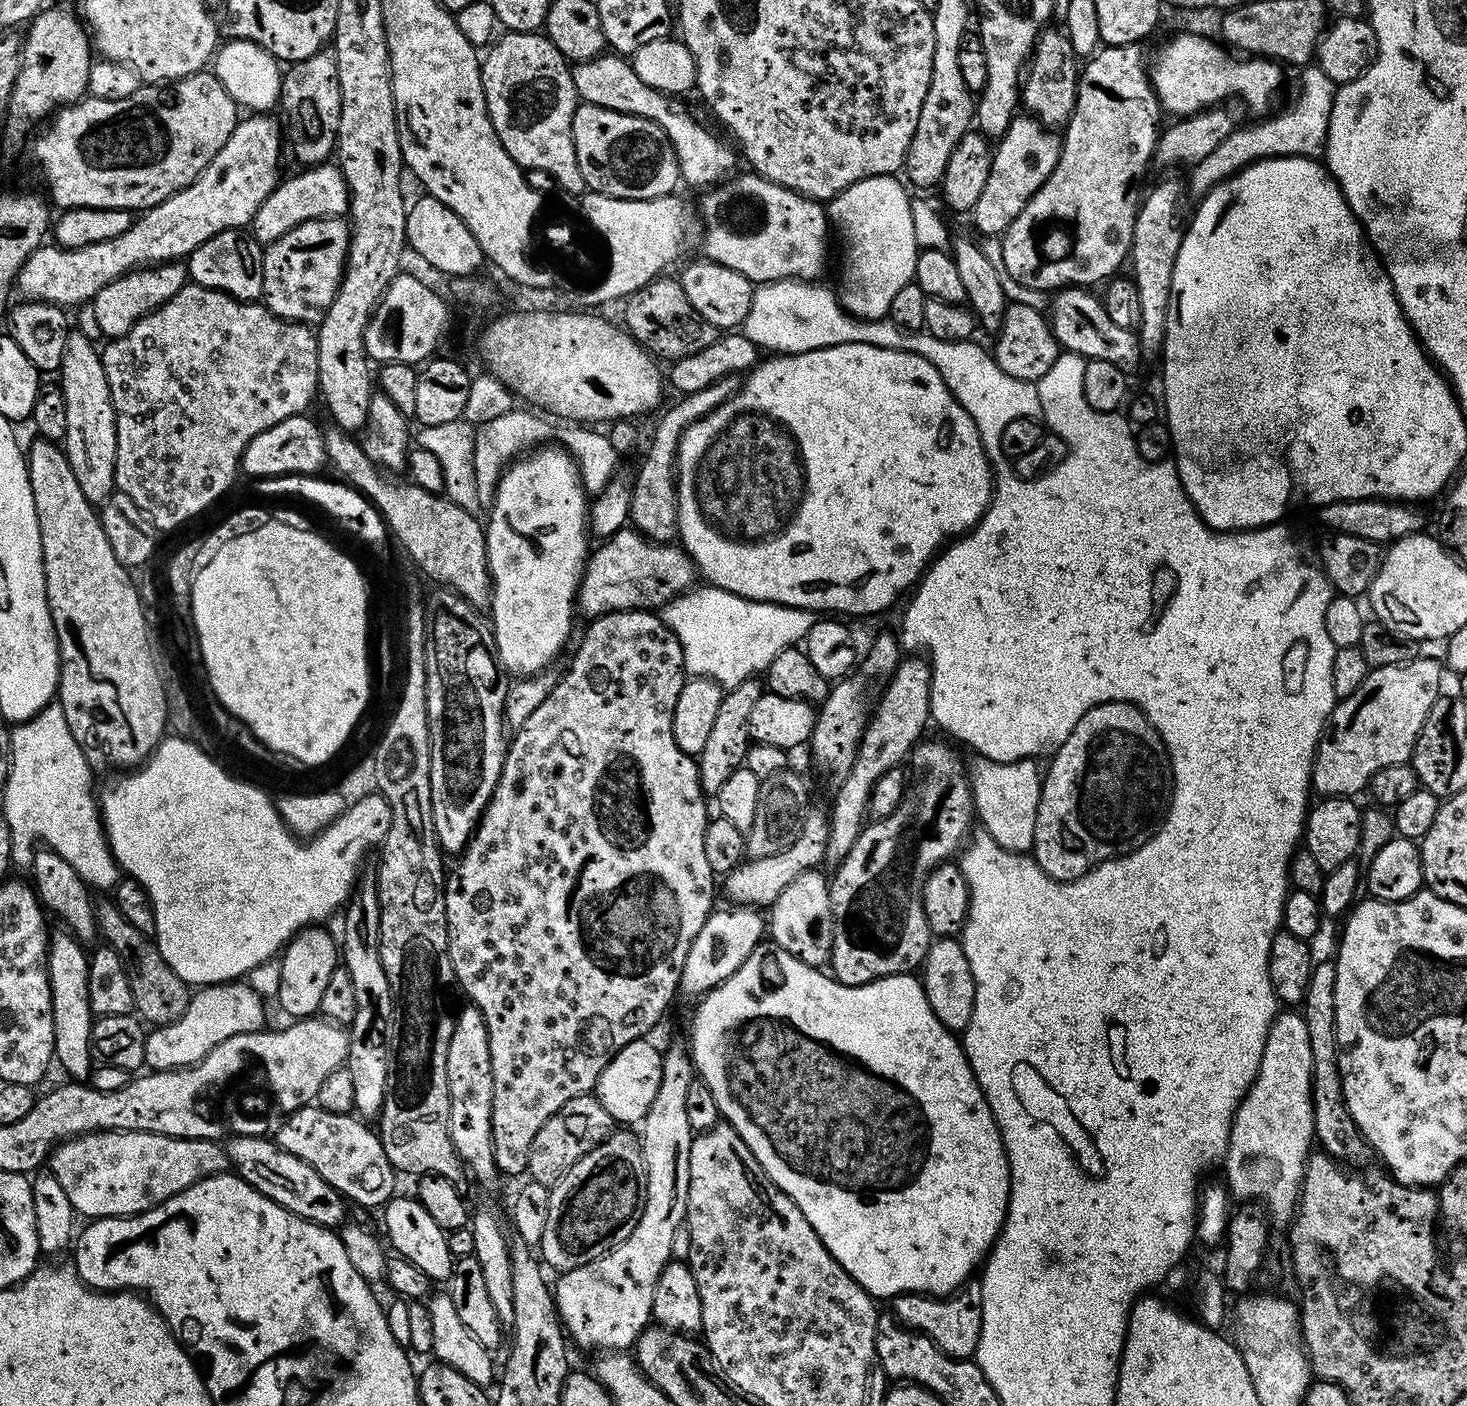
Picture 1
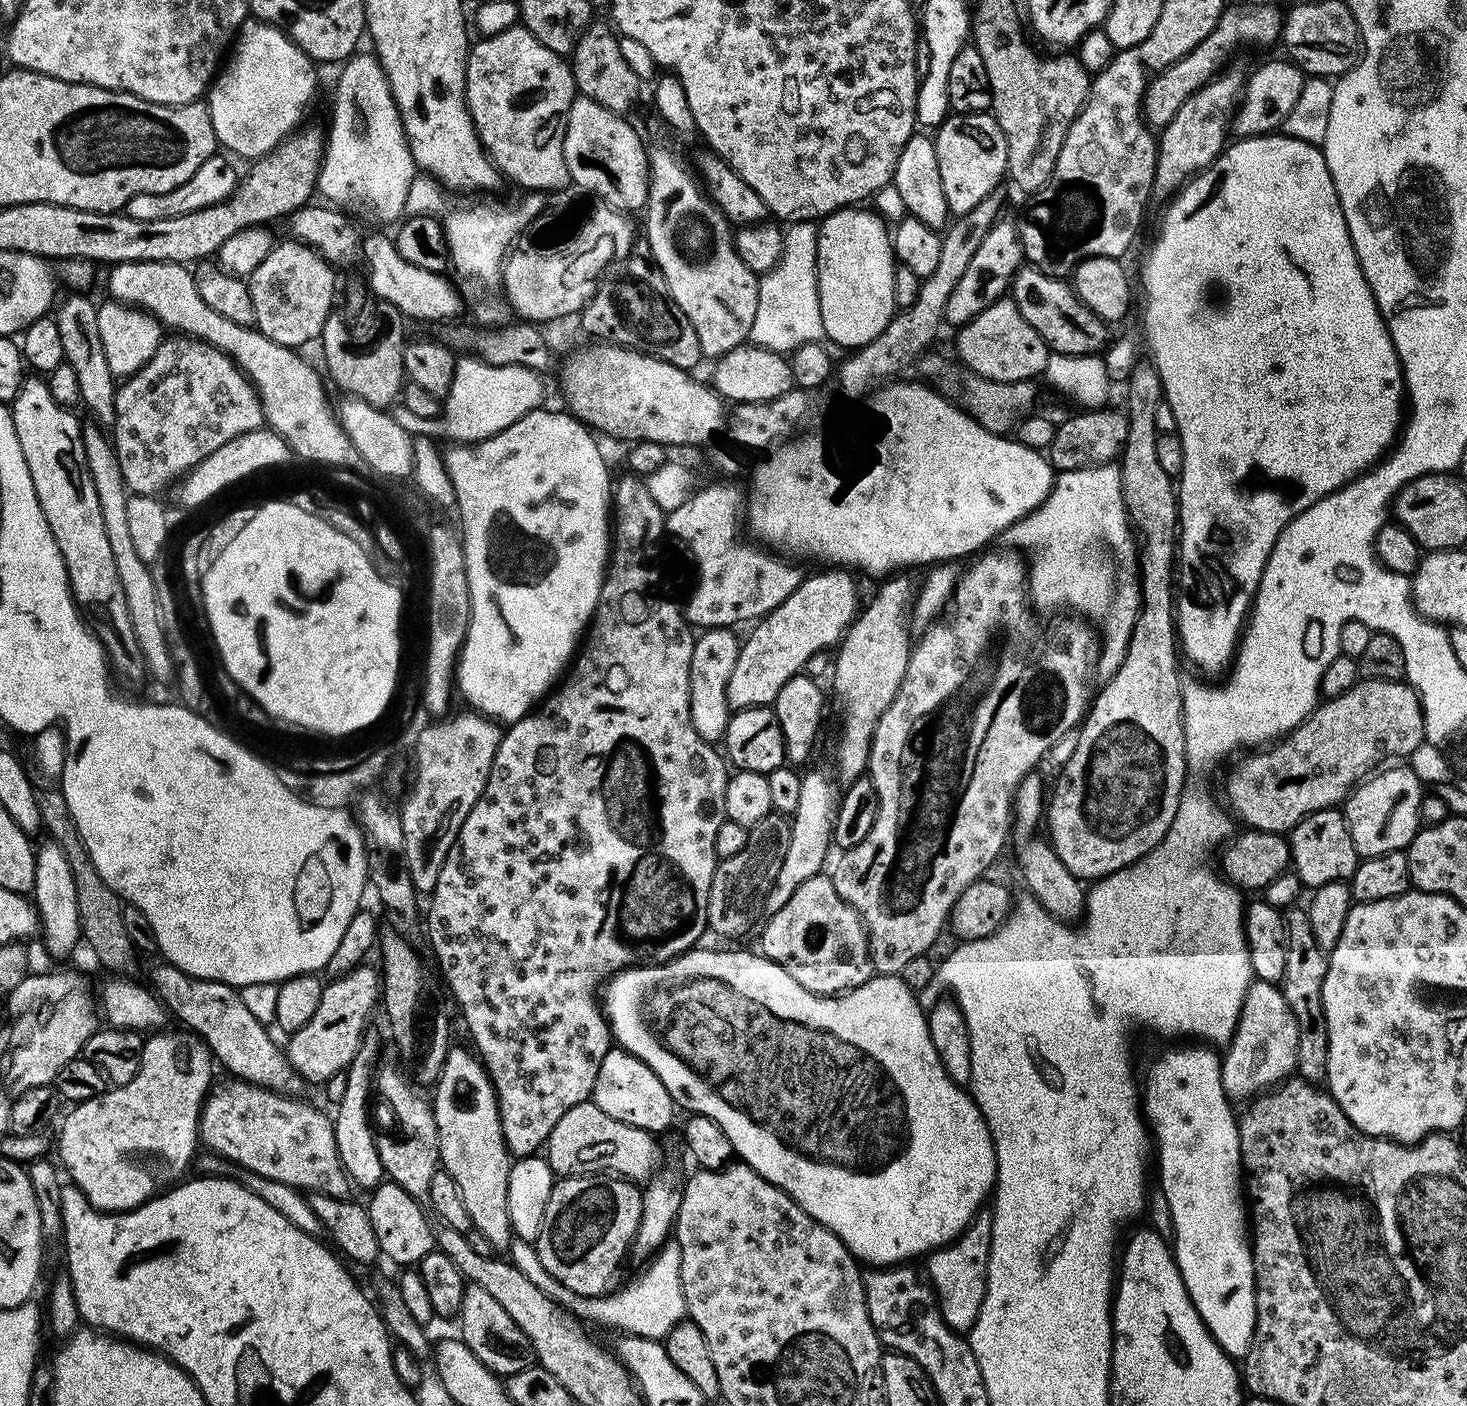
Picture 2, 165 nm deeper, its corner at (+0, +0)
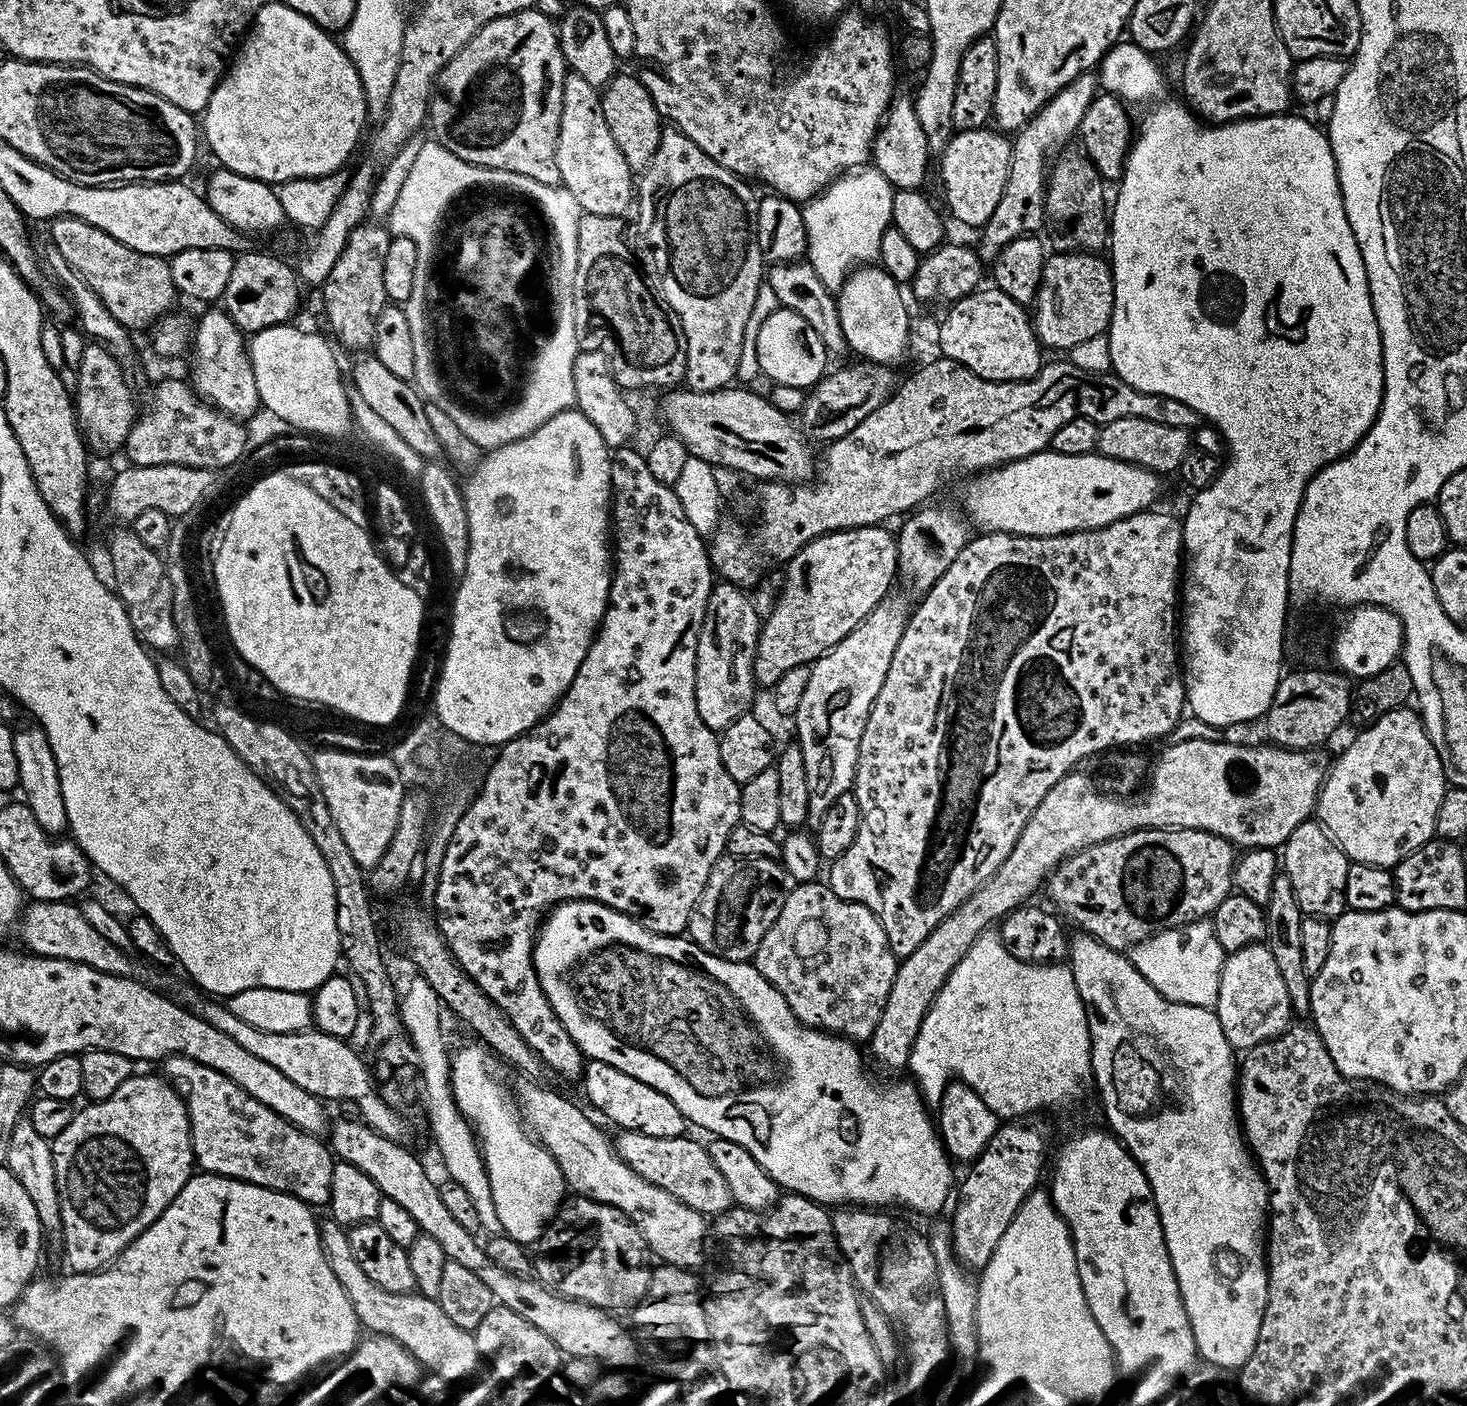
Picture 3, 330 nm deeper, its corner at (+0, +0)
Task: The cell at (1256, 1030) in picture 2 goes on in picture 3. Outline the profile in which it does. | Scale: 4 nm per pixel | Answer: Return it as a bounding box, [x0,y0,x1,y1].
[1214,942,1294,1050]

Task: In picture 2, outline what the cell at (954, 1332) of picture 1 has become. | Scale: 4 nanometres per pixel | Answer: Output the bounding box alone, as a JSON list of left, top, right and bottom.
[927,1224,992,1333]

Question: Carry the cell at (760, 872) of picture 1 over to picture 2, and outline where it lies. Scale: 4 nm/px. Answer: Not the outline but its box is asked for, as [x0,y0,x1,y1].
[830,574,918,785]

